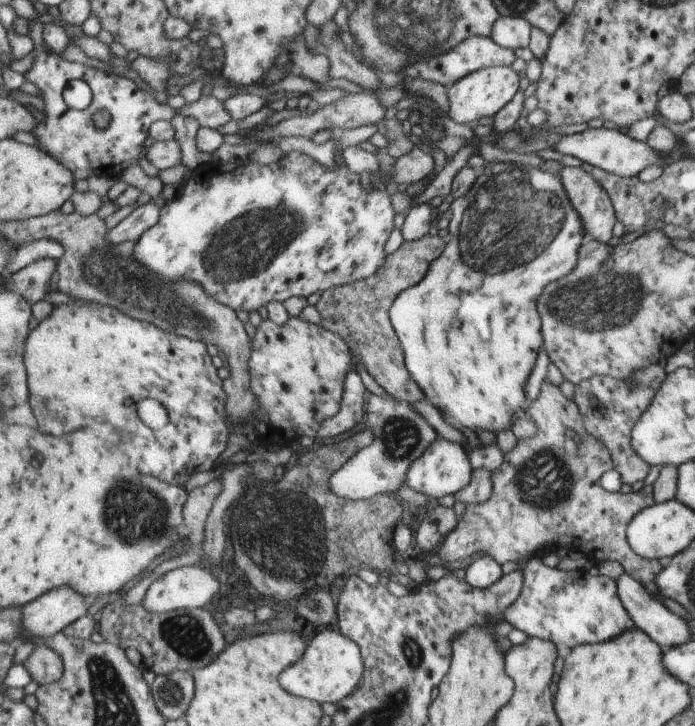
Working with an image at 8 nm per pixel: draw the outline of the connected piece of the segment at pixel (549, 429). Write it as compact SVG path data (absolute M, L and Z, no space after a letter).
M548 380L542 382L542 388L538 398L533 402L533 406L529 407L528 417L539 427L539 434L532 437L526 438L526 440L517 440L516 446L504 455L504 461L494 472L490 474L490 480L492 480L492 495L488 498L487 502L480 504L468 504L466 505L466 510L464 510L464 515L462 519L458 522L458 527L453 528L452 531L446 536L446 540L442 542L438 556L444 560L444 562L456 562L458 560L463 560L471 558L473 555L478 552L485 552L486 555L492 557L498 564L503 565L508 561L518 563L518 560L528 560L528 556L534 556L534 552L540 554L540 548L544 548L546 551L551 550L558 546L567 547L570 551L580 552L592 561L595 565L598 565L598 562L602 560L612 560L622 564L622 568L628 575L632 575L636 581L642 583L642 585L653 594L659 595L658 589L656 588L656 578L659 577L660 572L662 572L662 564L658 560L650 560L646 558L641 558L638 554L635 554L635 551L632 550L630 544L627 542L627 530L631 525L631 522L643 512L644 509L647 509L650 506L655 505L655 498L653 495L653 486L645 486L639 492L631 492L629 494L622 494L622 492L608 492L600 486L600 446L594 438L588 438L586 434L586 425L583 416L575 402L573 400L567 400L562 395L560 388Z

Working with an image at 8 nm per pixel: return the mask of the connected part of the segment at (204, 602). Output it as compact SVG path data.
M205 564L201 566L182 566L177 570L170 570L156 580L149 588L142 604L152 614L166 614L176 612L176 610L184 610L184 608L206 608L214 600L218 590L220 590L220 583L208 566Z

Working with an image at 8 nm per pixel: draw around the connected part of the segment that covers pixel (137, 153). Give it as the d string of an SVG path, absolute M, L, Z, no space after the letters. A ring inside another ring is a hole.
M40 19L30 22L29 36L35 42L33 53L37 56L32 69L25 75L28 81L38 87L46 105L46 118L40 122L36 132L32 130L32 134L36 134L38 138L39 147L71 169L77 180L93 178L98 170L106 172L123 168L126 171L130 166L136 166L148 154L150 147L146 146L146 142L150 137L150 128L160 120L173 122L179 114L178 106L171 105L170 102L158 102L156 96L142 90L130 78L96 70L86 64L70 62L59 54L50 52L50 48L47 49L49 46L45 30L46 26ZM77 79L88 82L94 92L94 103L85 110L74 110L64 98L68 86ZM98 110L110 112L110 116L114 118L110 128L100 130L96 126L94 116Z

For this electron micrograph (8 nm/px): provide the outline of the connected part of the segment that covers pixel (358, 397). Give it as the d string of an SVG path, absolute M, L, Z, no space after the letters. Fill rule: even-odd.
M351 370L346 377L342 408L335 417L328 418L324 422L323 429L316 434L315 438L334 438L362 423L365 420L366 390L359 373Z

